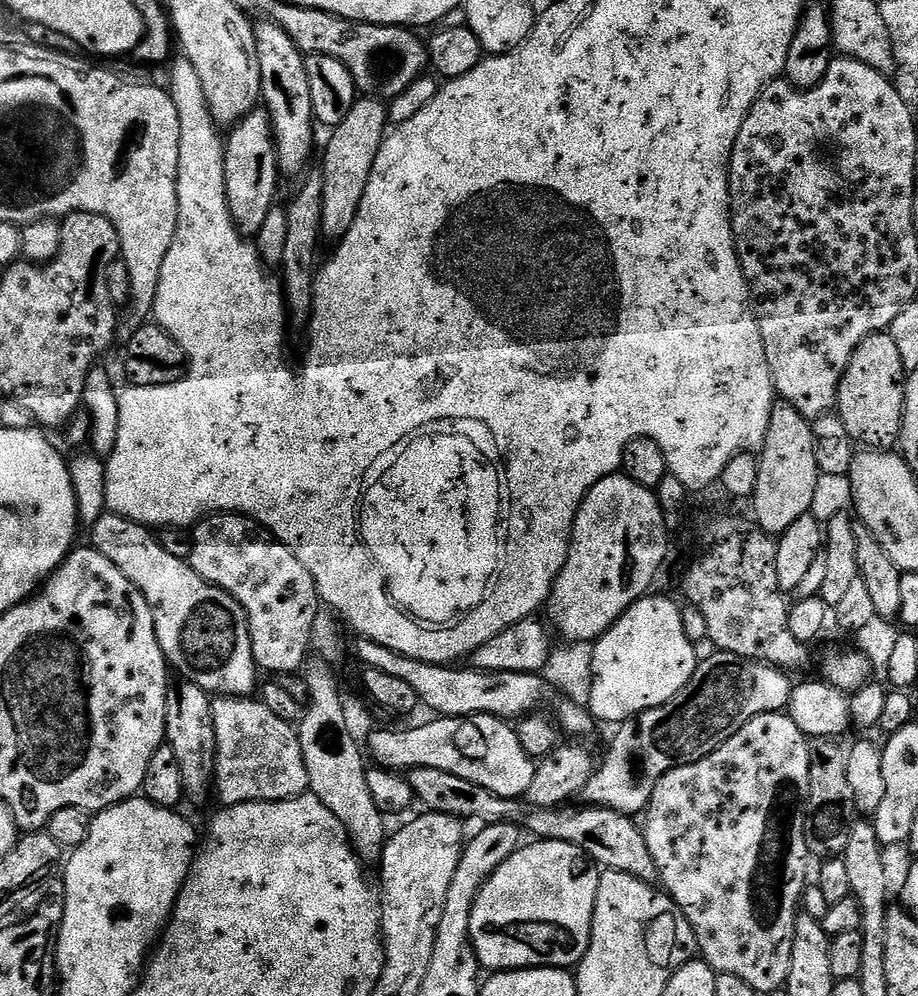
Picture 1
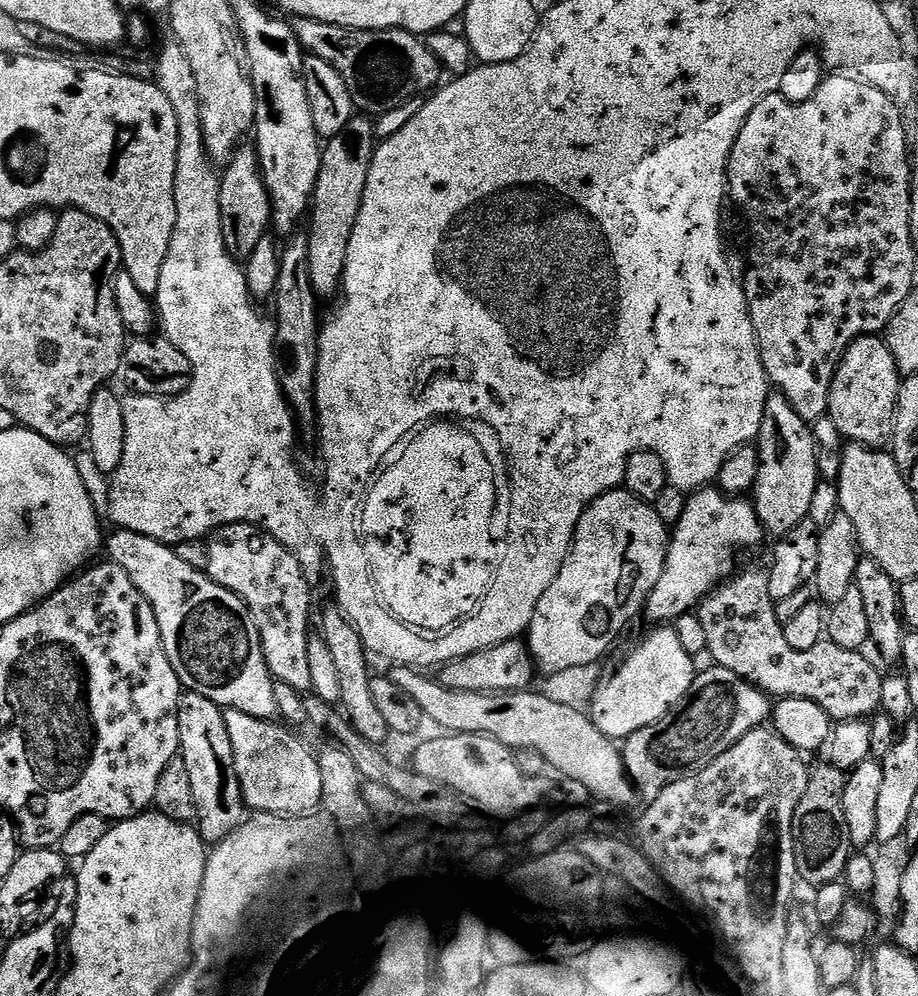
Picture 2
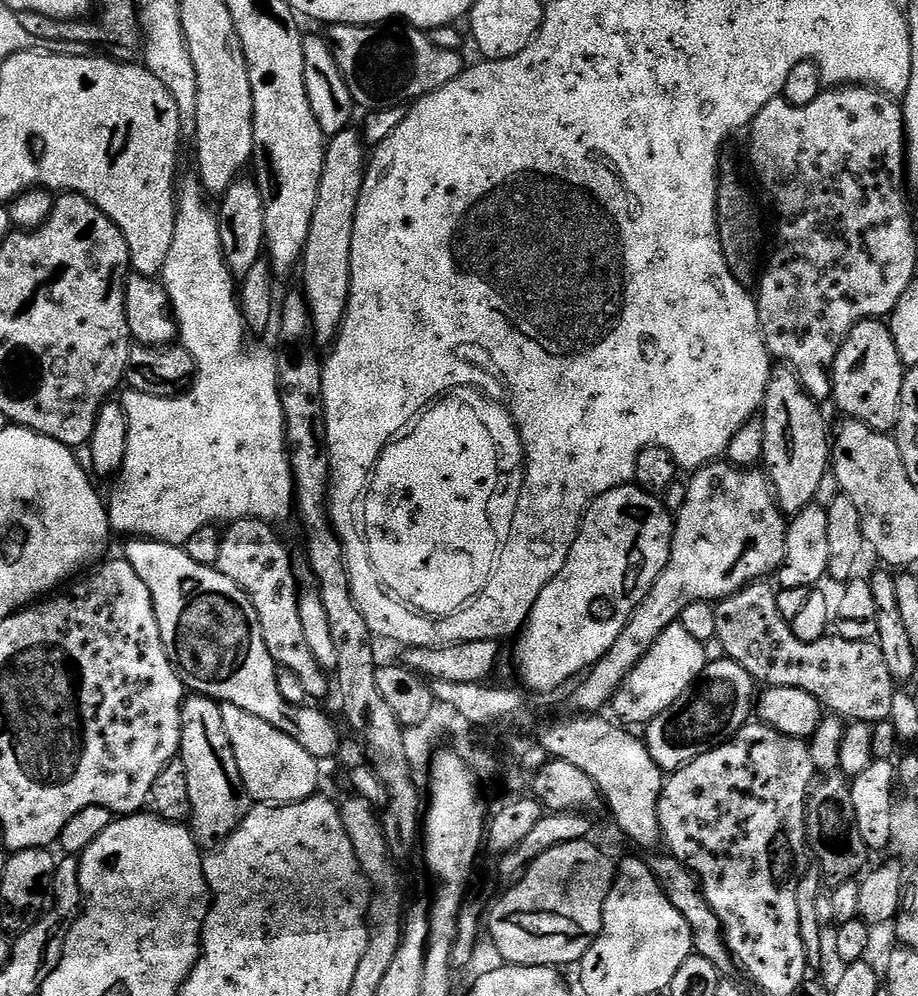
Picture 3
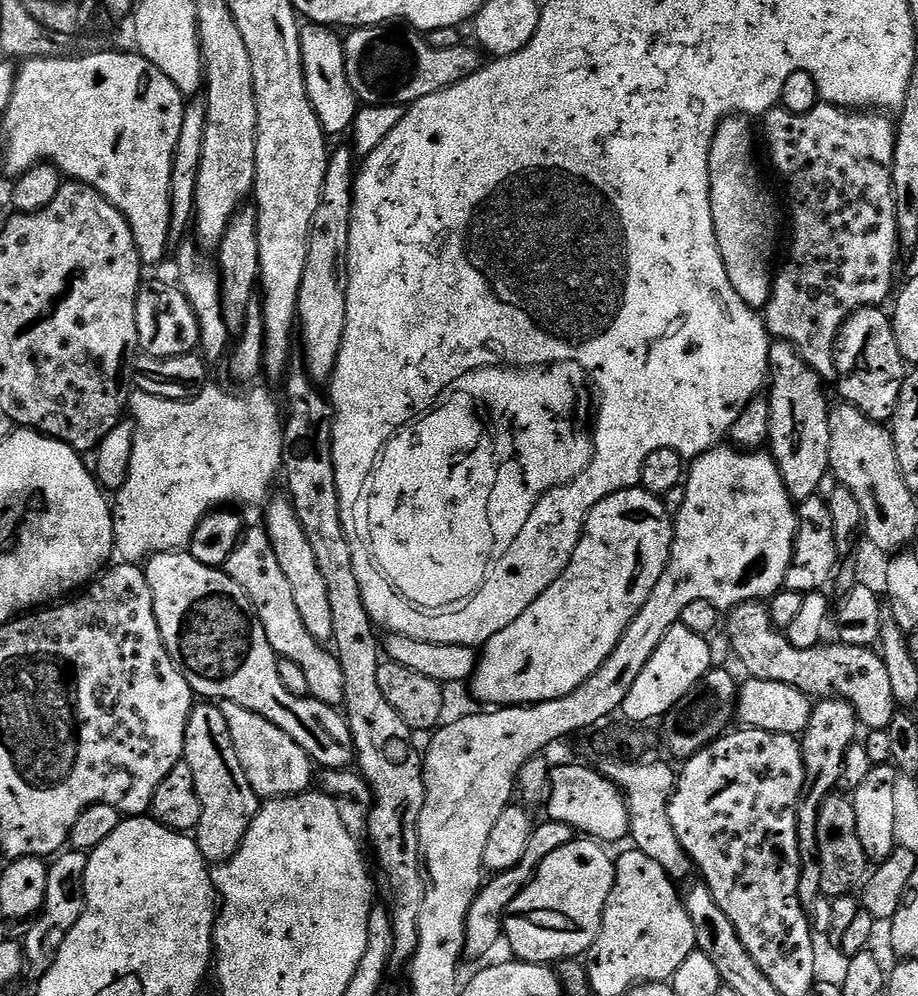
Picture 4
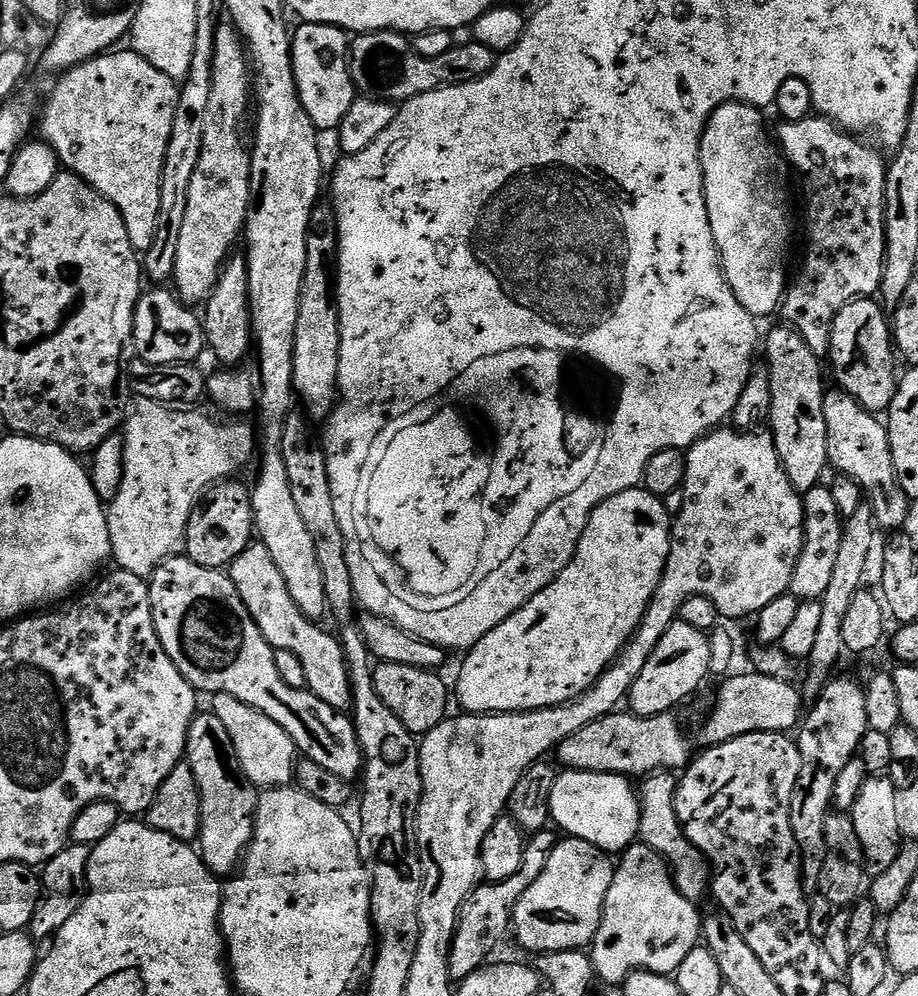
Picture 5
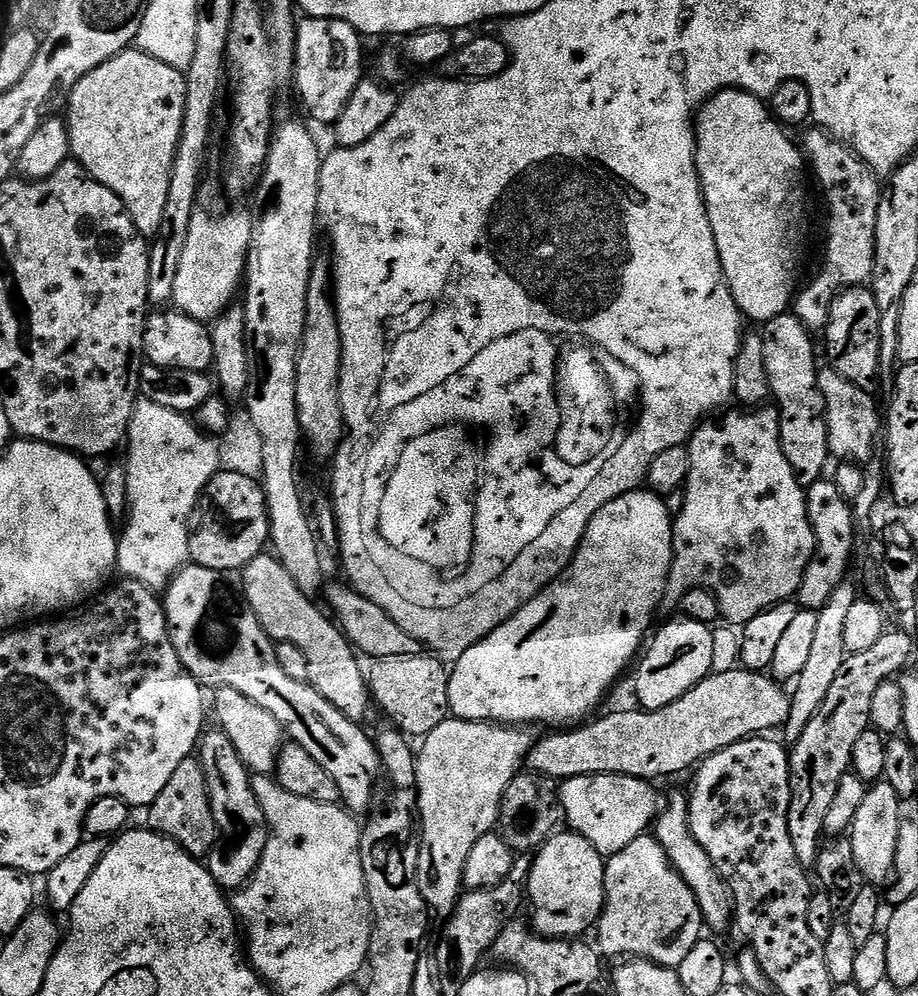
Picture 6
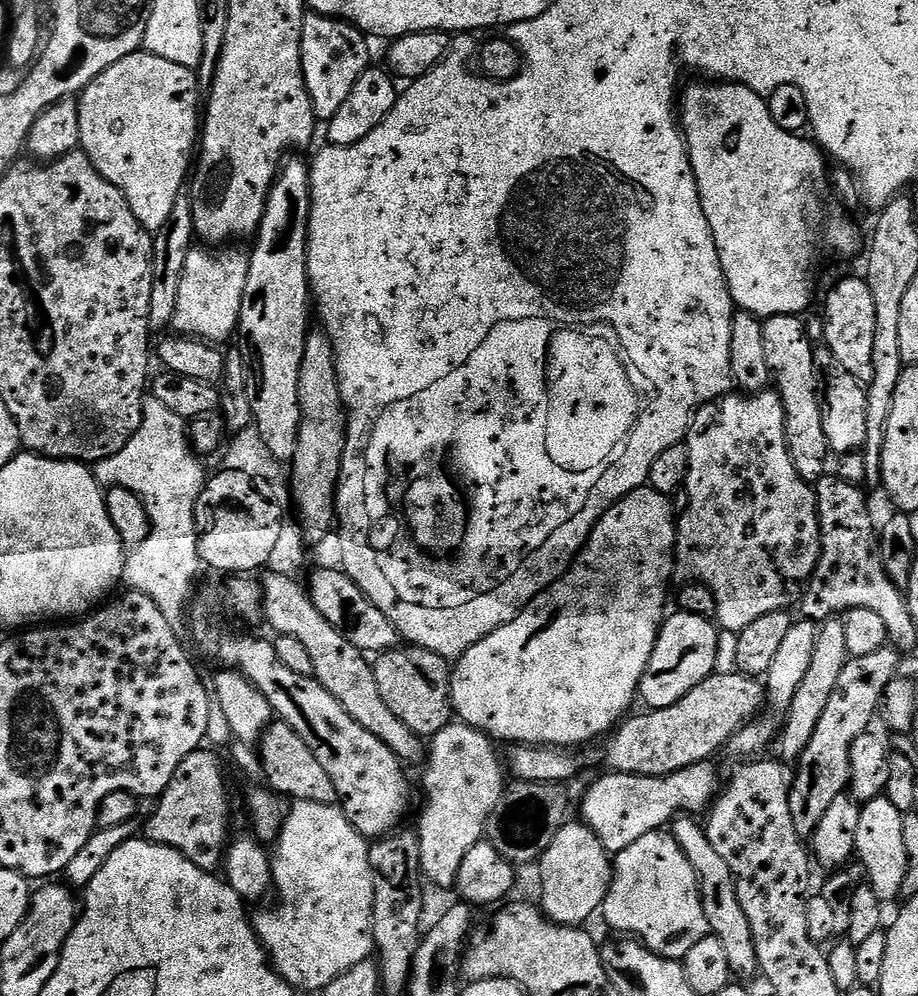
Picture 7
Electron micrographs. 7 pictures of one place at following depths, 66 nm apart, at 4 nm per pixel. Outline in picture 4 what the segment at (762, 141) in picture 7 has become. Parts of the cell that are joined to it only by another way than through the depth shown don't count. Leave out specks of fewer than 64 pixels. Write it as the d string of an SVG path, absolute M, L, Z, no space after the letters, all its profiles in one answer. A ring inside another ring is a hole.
M743 115L727 116L719 126L710 146L708 155L708 173L710 174L710 202L714 218L714 234L718 238L718 250L730 278L730 286L748 308L763 309L772 297L774 263L772 255L776 252L776 208L764 189L764 180L760 177L760 168L756 165L756 144L752 141L752 128Z

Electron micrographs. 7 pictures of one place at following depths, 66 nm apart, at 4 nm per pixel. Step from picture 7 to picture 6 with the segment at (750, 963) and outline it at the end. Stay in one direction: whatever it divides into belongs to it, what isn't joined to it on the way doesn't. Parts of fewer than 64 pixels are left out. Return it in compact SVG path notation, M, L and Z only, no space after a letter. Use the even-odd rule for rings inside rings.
M676 792L668 800L668 805L663 805L662 811L654 821L654 835L656 841L666 850L672 864L680 871L680 876L690 886L694 898L698 902L700 912L704 916L704 923L709 929L716 932L724 932L734 924L732 910L732 897L727 883L720 872L714 866L710 854L698 846L698 838L690 830L688 821L688 796L685 793Z

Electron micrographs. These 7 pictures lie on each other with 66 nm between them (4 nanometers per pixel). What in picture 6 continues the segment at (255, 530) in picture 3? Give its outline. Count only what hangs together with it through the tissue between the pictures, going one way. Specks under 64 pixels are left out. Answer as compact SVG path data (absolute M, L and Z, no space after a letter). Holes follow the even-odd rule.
M261 554L254 558L242 570L243 576L243 599L246 604L248 599L247 607L258 618L265 634L276 644L298 646L306 657L308 683L343 716L364 722L368 711L374 708L372 689L368 687L365 669L360 669L361 657L335 619L323 607L316 608L317 601L301 590L290 574L286 574L286 566L282 566L275 555Z

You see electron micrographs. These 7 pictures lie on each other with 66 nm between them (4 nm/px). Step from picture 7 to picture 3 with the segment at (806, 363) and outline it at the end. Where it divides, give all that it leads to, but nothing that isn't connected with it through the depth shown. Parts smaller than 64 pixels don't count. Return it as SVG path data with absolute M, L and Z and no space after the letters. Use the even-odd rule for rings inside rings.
M787 366L773 367L764 395L763 471L772 486L780 511L800 512L813 503L825 487L824 475L830 472L830 428L820 413L821 405L804 391L799 376Z

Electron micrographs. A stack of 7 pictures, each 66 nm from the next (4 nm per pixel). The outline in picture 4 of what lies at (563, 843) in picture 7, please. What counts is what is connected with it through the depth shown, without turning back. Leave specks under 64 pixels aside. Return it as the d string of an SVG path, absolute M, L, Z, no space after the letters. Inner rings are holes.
M577 838L566 846L554 850L554 854L540 861L536 875L520 891L518 898L510 902L504 915L502 935L510 938L517 961L552 966L557 962L583 957L594 946L600 927L604 924L606 902L610 898L616 881L616 866L613 857L611 855L608 857L600 848L603 847L591 838Z

